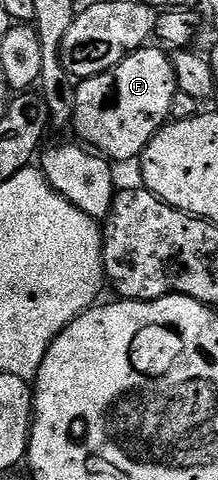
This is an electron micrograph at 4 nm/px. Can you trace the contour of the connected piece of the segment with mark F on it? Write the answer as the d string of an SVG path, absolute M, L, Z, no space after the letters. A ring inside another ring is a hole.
M153 47L140 48L130 56L123 57L121 63L116 64L111 70L77 84L71 128L77 131L78 141L84 142L90 149L96 150L110 161L136 161L151 142L151 138L155 138L157 131L170 119L171 100L178 92L175 70L170 53L160 52Z

